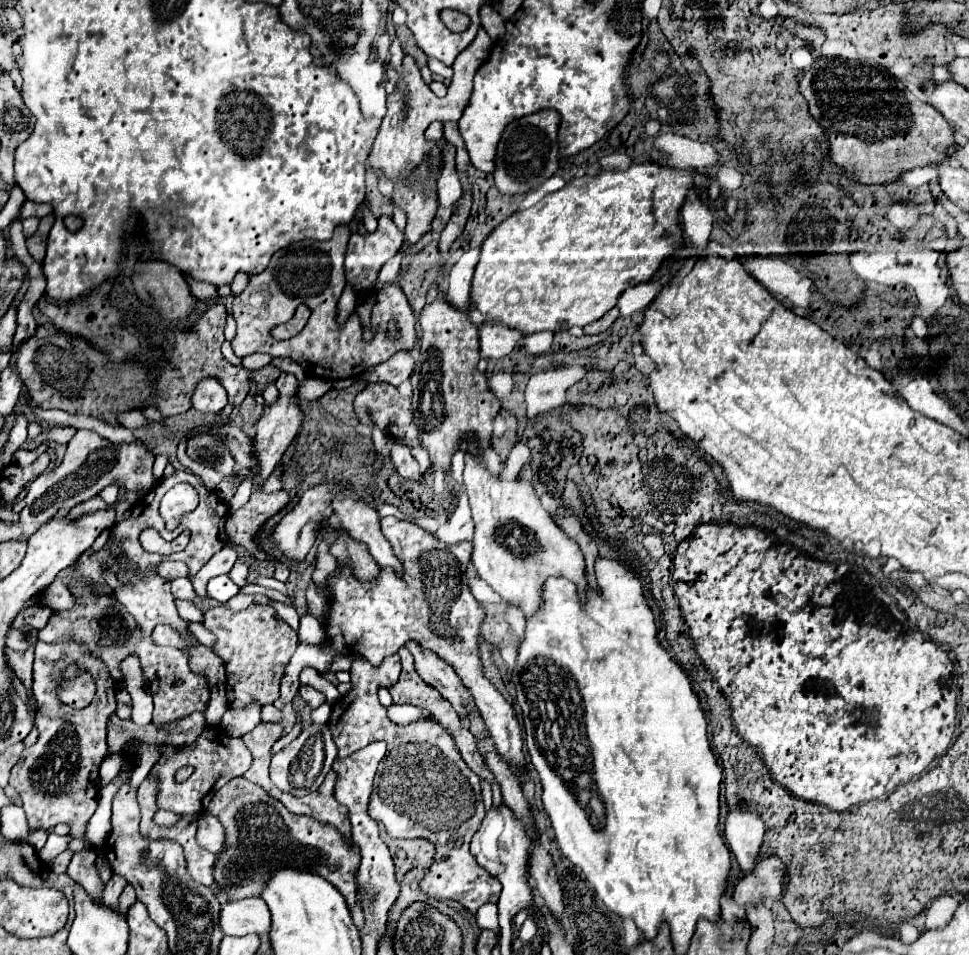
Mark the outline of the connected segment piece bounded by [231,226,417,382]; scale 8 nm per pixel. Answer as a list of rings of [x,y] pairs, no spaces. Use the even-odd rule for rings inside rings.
[[[339,226],[331,240],[303,240],[295,242],[283,250],[279,250],[265,272],[251,276],[247,288],[233,298],[233,316],[237,320],[237,336],[233,340],[233,352],[241,358],[253,352],[265,352],[273,358],[291,358],[295,360],[307,376],[323,378],[323,380],[343,380],[361,376],[365,371],[389,359],[399,350],[413,350],[417,342],[415,330],[415,314],[403,290],[395,284],[383,286],[377,292],[377,304],[373,308],[371,322],[377,326],[377,334],[369,342],[361,340],[361,322],[357,314],[353,314],[345,328],[339,332],[335,324],[335,308],[337,300],[345,286],[343,274],[343,256],[349,240],[349,228]],[[299,304],[307,304],[311,308],[311,318],[307,326],[291,340],[277,342],[269,336],[269,330],[275,324],[287,322]],[[395,320],[397,332],[389,334],[389,322]]]

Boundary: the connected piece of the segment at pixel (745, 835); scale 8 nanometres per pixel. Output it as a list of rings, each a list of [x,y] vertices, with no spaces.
[[[737,810],[727,814],[725,840],[745,874],[753,872],[755,864],[759,862],[763,836],[765,836],[765,828],[757,812]]]

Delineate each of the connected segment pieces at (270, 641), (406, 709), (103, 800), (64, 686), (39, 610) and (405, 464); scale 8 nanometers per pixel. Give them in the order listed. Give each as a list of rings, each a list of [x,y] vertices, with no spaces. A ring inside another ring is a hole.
[[[251,604],[241,612],[227,608],[209,610],[203,616],[203,626],[215,634],[213,652],[217,652],[225,664],[229,708],[239,710],[253,702],[275,702],[279,698],[279,682],[285,666],[297,648],[297,632],[279,618],[269,604]]]
[[[397,704],[387,708],[387,716],[393,718],[395,724],[411,724],[417,718],[419,720],[431,720],[431,716],[423,716],[423,710],[417,706],[397,706]]]
[[[130,771],[119,773],[99,792],[98,807],[85,830],[86,838],[89,838],[95,846],[101,846],[111,831],[112,801],[130,773]]]
[[[67,666],[57,694],[65,704],[69,704],[73,708],[83,708],[91,702],[91,698],[95,694],[95,682],[85,670],[81,670],[77,666]]]
[[[29,606],[29,608],[23,610],[23,614],[19,614],[19,618],[13,624],[13,628],[23,630],[25,626],[33,626],[33,628],[41,630],[47,624],[51,614],[53,614],[53,610],[47,608],[47,606]]]
[[[393,440],[391,448],[389,448],[389,458],[391,458],[395,470],[399,472],[399,476],[409,478],[409,480],[419,480],[419,476],[421,476],[419,464],[417,464],[417,460],[411,456],[411,452],[409,452],[409,448],[407,448],[405,444]]]

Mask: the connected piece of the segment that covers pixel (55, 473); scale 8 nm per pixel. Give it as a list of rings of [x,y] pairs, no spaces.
[[[77,430],[77,434],[67,444],[67,452],[59,468],[51,470],[49,474],[37,476],[29,484],[25,508],[21,510],[21,518],[17,522],[17,540],[29,540],[29,536],[39,526],[49,522],[51,518],[63,518],[75,504],[97,496],[97,492],[101,492],[111,482],[119,482],[119,486],[125,486],[133,492],[141,492],[145,488],[149,492],[157,480],[153,476],[153,466],[143,466],[143,458],[143,446],[111,444],[97,432]]]

